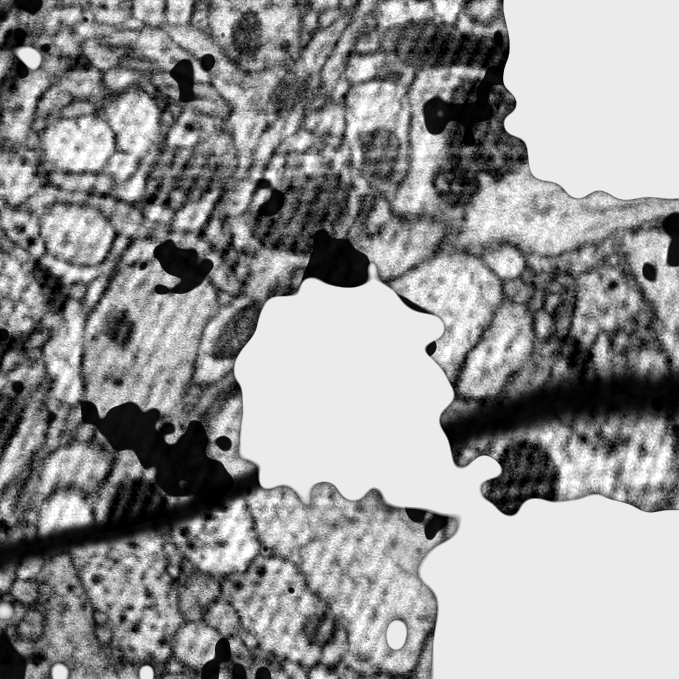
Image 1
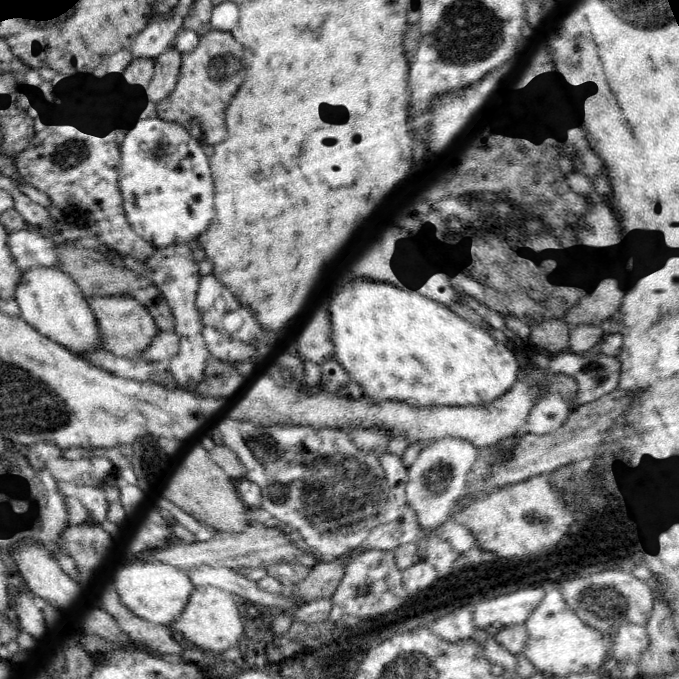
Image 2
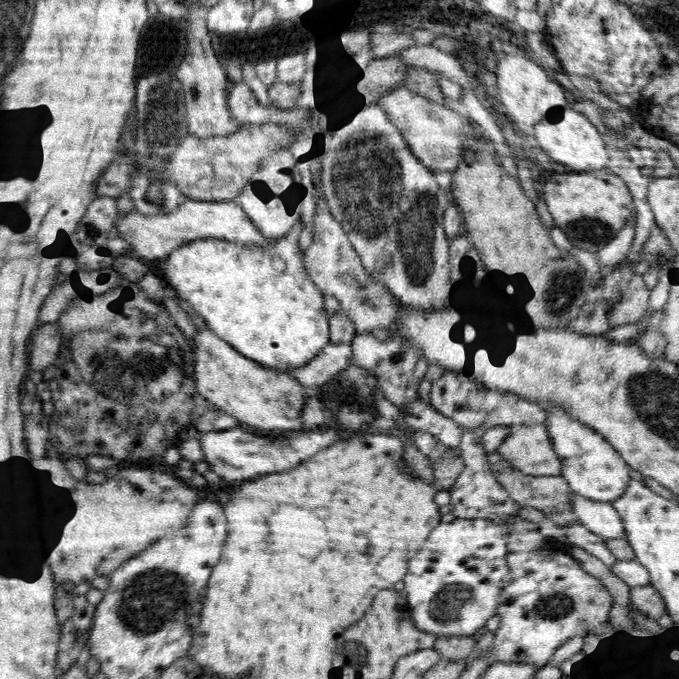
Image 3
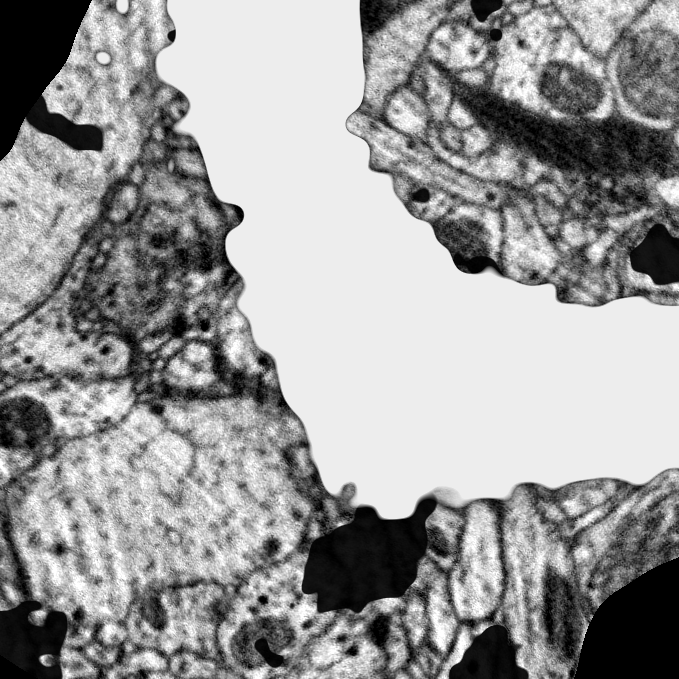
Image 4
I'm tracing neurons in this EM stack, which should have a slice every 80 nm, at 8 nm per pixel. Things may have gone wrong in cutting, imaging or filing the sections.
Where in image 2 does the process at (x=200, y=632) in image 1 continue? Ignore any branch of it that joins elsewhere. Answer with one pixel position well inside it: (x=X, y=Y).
(x=136, y=77)

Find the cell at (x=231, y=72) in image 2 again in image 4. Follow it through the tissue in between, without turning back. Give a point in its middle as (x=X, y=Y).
(x=187, y=618)

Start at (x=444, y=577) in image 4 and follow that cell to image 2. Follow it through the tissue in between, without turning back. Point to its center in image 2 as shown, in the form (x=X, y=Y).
(x=29, y=249)

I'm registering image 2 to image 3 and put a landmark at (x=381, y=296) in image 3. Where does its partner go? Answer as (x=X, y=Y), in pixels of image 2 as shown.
(x=301, y=418)

